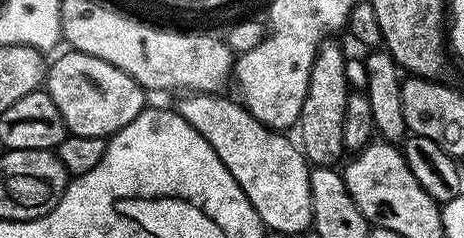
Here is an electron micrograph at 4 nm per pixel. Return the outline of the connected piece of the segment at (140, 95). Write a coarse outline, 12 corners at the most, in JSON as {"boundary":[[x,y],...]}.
{"boundary":[[69,49],[46,70],[68,134],[119,135],[146,109],[122,68]]}

